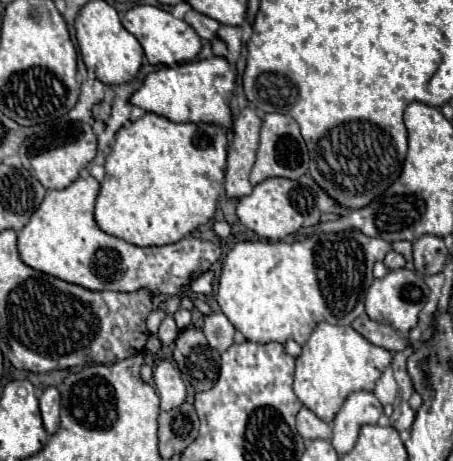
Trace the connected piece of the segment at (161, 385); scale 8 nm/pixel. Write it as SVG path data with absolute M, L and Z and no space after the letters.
M162 360L154 370L154 386L160 396L160 408L172 410L186 400L186 386L174 362Z

